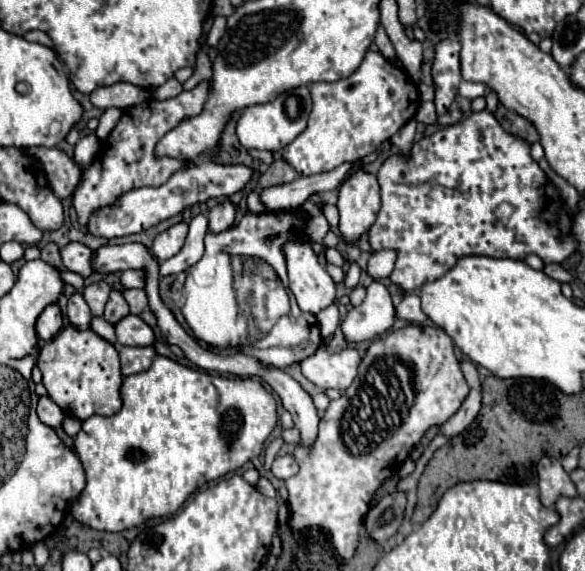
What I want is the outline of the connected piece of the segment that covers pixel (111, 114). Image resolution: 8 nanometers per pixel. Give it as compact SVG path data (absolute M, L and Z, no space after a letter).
M106 109L106 111L104 111L104 115L100 117L100 125L98 125L98 127L102 127L102 137L100 137L100 141L104 141L104 139L110 135L110 131L112 131L114 125L118 123L120 115L122 115L120 109Z

